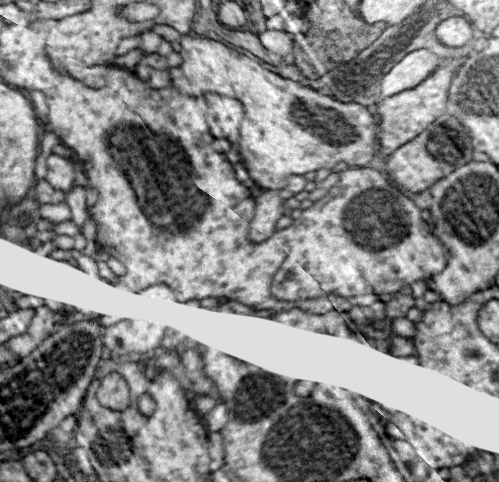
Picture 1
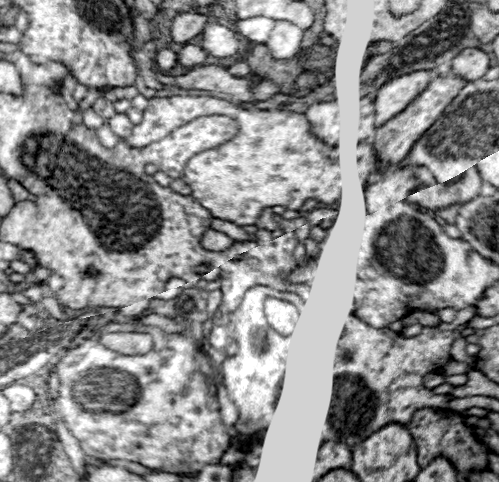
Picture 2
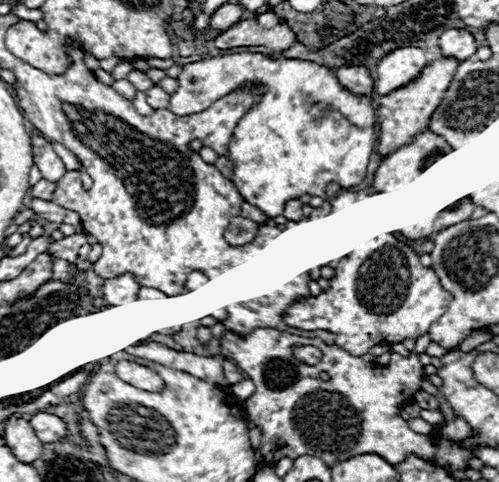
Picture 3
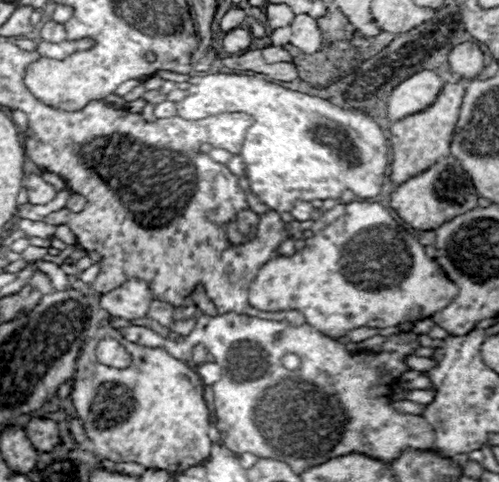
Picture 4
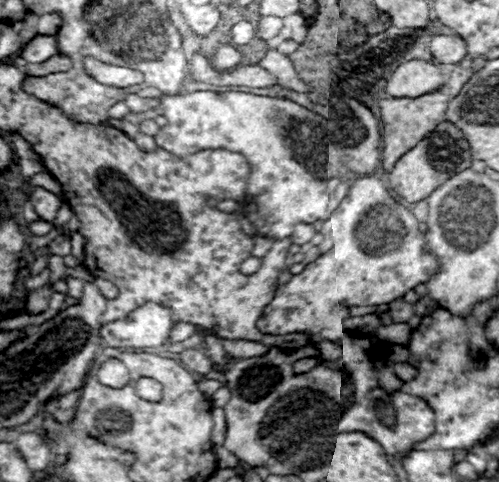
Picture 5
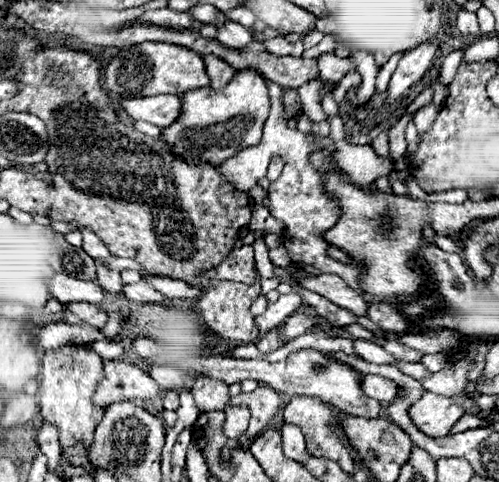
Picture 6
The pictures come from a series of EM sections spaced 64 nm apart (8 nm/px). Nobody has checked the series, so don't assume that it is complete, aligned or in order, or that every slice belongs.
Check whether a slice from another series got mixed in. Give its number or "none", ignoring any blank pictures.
6

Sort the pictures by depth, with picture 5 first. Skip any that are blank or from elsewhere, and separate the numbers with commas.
5, 1, 4, 3, 2

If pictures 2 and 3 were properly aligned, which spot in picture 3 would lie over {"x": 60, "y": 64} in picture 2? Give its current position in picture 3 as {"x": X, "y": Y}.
{"x": 83, "y": 33}

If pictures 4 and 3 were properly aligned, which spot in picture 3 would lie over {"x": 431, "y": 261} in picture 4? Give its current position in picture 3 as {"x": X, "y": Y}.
{"x": 426, "y": 277}

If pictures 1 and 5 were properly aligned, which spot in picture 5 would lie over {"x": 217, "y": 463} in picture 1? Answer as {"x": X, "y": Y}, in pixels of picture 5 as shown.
{"x": 220, "y": 437}

